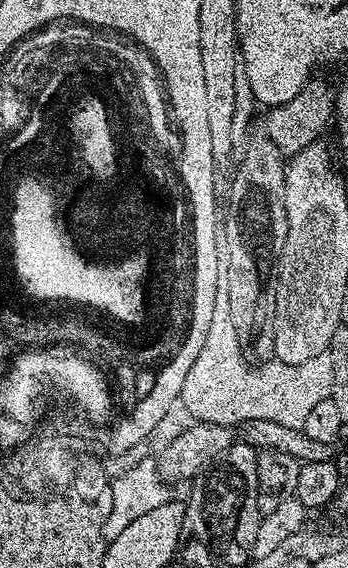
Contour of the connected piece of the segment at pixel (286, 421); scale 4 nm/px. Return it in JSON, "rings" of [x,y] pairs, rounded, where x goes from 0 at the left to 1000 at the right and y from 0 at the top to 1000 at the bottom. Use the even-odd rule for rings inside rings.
{"rings":[[[641,482],[624,496],[601,588],[589,588],[566,637],[555,637],[555,644],[543,644],[543,658],[532,658],[514,711],[549,731],[552,741],[586,746],[695,750],[713,739],[761,736],[773,743],[807,743],[807,750],[868,754],[899,715],[948,699],[951,678],[931,669],[948,660],[951,629],[940,623],[862,641],[779,637],[747,648],[724,644],[698,627],[681,588],[664,581],[658,489]]]}

